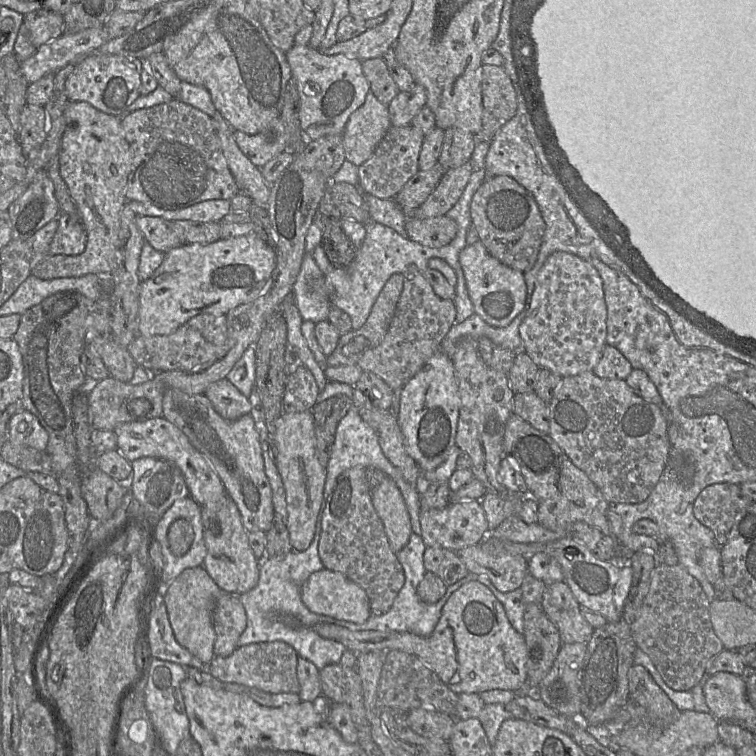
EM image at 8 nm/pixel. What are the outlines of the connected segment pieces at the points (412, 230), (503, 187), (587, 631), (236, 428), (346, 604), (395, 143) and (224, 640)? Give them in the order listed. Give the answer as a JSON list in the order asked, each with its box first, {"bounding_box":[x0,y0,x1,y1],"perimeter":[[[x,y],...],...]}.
[{"bounding_box":[405,215,458,248],"perimeter":[[[447,215],[431,218],[407,217],[405,230],[410,240],[424,246],[440,248],[455,238],[458,226]]]},{"bounding_box":[470,175,545,272],"perimeter":[[[507,175],[487,178],[473,195],[470,211],[480,241],[492,256],[521,272],[534,266],[543,241],[545,222],[534,198],[514,178]]]},{"bounding_box":[541,582,594,644],"perimeter":[[[565,582],[547,585],[541,607],[557,627],[562,644],[588,643],[594,628],[582,614],[582,606]]]},{"bounding_box":[162,388,275,533],"perimeter":[[[176,388],[165,391],[162,407],[162,417],[179,428],[187,436],[192,446],[205,456],[214,469],[222,481],[227,495],[236,503],[245,530],[247,532],[263,531],[266,533],[273,524],[275,511],[271,485],[265,473],[259,434],[252,416],[246,414],[237,420],[226,420],[215,411],[212,403],[204,394],[189,395]]]},{"bounding_box":[301,568,371,624],"perimeter":[[[326,568],[312,573],[301,586],[301,599],[313,613],[330,616],[355,624],[362,624],[371,616],[366,592],[340,572]]]},{"bounding_box":[358,124,425,199],"perimeter":[[[413,124],[391,126],[372,156],[358,168],[358,187],[380,199],[394,199],[407,181],[419,170],[419,155],[425,134]]]},{"bounding_box":[212,594,247,657],"perimeter":[[[221,594],[212,610],[212,622],[216,633],[215,656],[226,657],[238,648],[238,640],[247,627],[247,614],[239,596]]]}]

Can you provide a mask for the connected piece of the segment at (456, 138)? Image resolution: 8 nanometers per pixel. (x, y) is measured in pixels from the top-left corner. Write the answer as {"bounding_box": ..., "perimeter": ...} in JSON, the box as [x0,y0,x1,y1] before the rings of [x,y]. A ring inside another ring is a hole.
{"bounding_box":[438,128,476,171],"perimeter":[[[448,128],[438,162],[445,171],[460,167],[470,161],[475,146],[476,135],[460,128]]]}

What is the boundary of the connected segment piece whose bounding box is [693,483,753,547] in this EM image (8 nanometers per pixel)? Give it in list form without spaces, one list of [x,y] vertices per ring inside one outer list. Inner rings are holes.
[[[716,483],[707,486],[699,493],[694,502],[693,511],[696,519],[713,531],[716,545],[722,547],[727,542],[729,532],[736,519],[752,502],[750,498],[742,493],[739,485]]]

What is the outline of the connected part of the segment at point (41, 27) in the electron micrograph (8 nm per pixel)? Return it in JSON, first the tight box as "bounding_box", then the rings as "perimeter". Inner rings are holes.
{"bounding_box":[24,9,64,49],"perimeter":[[[40,9],[24,15],[29,39],[37,49],[63,34],[64,20],[61,14]]]}

